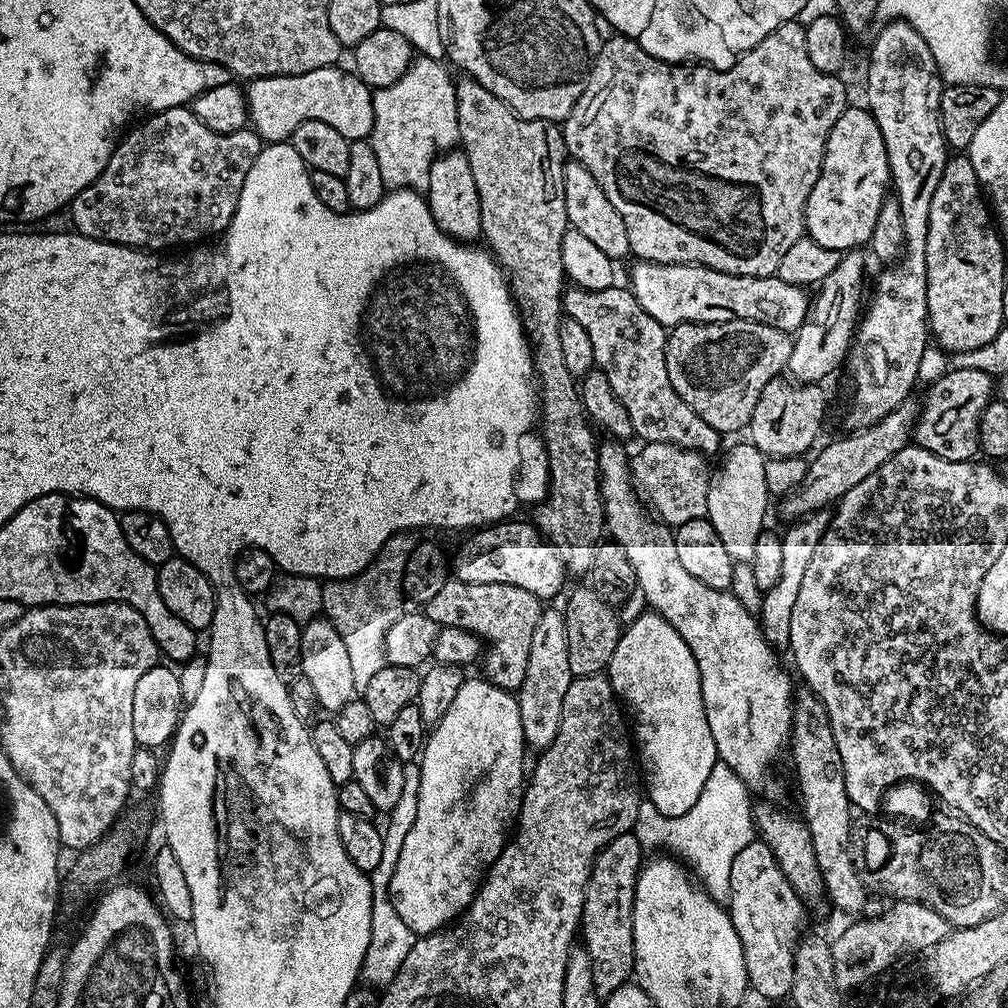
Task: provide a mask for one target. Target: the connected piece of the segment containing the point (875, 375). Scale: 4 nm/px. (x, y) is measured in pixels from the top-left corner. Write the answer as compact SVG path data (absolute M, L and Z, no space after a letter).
M889 20L883 27L868 52L866 107L874 122L878 122L878 130L882 130L882 142L886 146L888 169L892 175L890 184L898 206L902 206L902 227L906 229L906 234L900 259L885 267L888 269L876 280L876 293L863 309L862 319L846 357L846 369L852 379L852 401L848 404L848 428L852 430L868 428L886 418L886 414L893 412L901 402L913 395L912 387L920 376L920 359L924 356L924 347L930 344L926 302L926 238L930 234L930 202L934 198L934 190L938 190L938 182L942 182L942 170L946 170L950 159L950 149L944 140L940 121L942 94L946 85L940 78L934 54L930 54L930 46L926 46L922 34L918 34L918 30L914 30L914 26L905 20Z

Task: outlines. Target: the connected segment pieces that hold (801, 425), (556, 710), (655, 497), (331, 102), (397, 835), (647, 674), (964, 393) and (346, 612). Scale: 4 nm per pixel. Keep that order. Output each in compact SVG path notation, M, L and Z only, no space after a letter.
M788 378L771 380L766 390L762 390L758 406L754 406L754 414L746 429L747 439L766 458L811 453L812 443L819 438L820 427L824 424L822 389L820 384L802 384Z
M548 606L541 611L538 626L534 626L530 662L526 662L526 678L518 689L524 742L529 749L535 750L549 748L554 742L562 722L562 702L574 678L570 670L570 650L566 646L564 613L559 607L552 607L556 606Z
M644 442L639 445L636 456L631 457L632 483L639 495L650 505L651 511L669 526L685 524L691 520L703 520L708 515L708 484L710 464L700 453L689 448L679 448L666 442Z
M340 66L310 70L306 74L297 76L261 76L247 85L246 95L249 105L254 106L254 128L261 137L268 142L280 142L291 138L294 130L302 126L302 122L326 122L326 126L334 126L338 134L342 134L349 142L354 140L368 140L374 126L373 89L369 88L359 78L355 71L343 72Z
M412 790L402 798L398 798L394 810L387 813L388 825L383 825L384 841L382 842L382 862L374 866L370 874L372 882L372 913L370 914L370 946L366 946L366 958L362 962L360 980L373 990L383 989L402 970L402 962L415 946L418 939L415 932L398 918L398 910L394 910L389 892L392 887L392 875L398 866L398 858L402 854L402 842L406 842L406 834L410 834L410 826L414 826L414 818L418 818L418 794Z
M644 610L629 628L627 625L621 631L606 675L630 713L635 739L639 747L644 747L644 760L652 771L652 781L646 784L647 799L664 815L686 814L698 802L711 770L718 763L714 734L710 734L702 702L698 662L694 662L690 646L686 646L682 634L666 618Z
M956 368L938 377L928 397L922 400L914 429L915 447L930 450L930 454L938 454L950 462L972 460L980 452L978 422L982 418L982 410L986 410L993 396L993 377L991 380L980 368Z
M398 532L382 546L372 563L363 568L357 576L347 580L330 580L324 584L322 602L323 615L331 620L334 630L342 637L350 658L354 677L354 686L362 690L368 685L374 674L385 666L384 642L386 630L398 622L405 611L406 597L402 590L402 570L406 570L406 558L417 546L415 535Z

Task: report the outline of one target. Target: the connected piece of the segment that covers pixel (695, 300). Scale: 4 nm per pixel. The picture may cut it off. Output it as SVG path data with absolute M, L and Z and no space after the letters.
M636 260L632 268L630 290L634 298L654 318L671 330L677 324L721 324L731 320L749 320L774 326L794 334L804 325L810 296L803 288L771 276L735 276L701 264L656 264Z

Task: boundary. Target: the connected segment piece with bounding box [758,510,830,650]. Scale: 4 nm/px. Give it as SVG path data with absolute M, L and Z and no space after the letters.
M827 511L812 512L808 516L802 516L799 520L789 523L788 529L783 529L780 541L782 542L782 571L778 573L778 582L770 586L768 592L763 593L761 610L758 615L760 633L764 641L773 649L782 650L788 648L790 638L790 617L794 614L794 602L798 602L798 589L802 586L802 577L806 575L806 566L818 550L818 542L822 542L822 534L826 534L828 521Z

